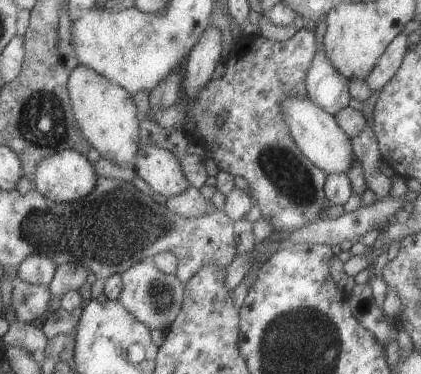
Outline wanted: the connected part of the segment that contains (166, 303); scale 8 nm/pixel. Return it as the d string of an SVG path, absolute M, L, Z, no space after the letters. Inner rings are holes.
M153 258L138 262L138 265L123 273L123 285L124 289L119 302L150 329L164 331L175 321L183 303L183 283L180 283L175 275L160 271Z

